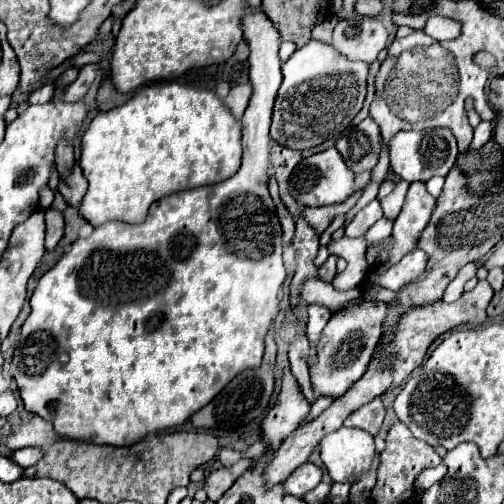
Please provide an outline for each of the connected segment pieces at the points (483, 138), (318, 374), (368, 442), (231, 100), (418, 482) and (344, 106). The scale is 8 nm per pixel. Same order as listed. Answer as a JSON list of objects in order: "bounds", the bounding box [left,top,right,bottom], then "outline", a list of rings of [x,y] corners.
[{"bounds":[469,121,493,149],"outline":[[[481,121],[479,127],[475,129],[475,137],[473,137],[469,149],[479,149],[481,145],[485,145],[491,139],[491,135],[493,135],[493,125],[487,121]]]},{"bounds":[309,301,387,397],"outline":[[[365,301],[359,305],[345,307],[331,315],[329,323],[325,325],[321,339],[317,343],[317,357],[315,363],[309,369],[311,375],[311,387],[315,397],[341,397],[353,383],[361,379],[365,373],[371,355],[375,351],[375,345],[381,337],[381,321],[385,317],[387,305],[381,301]]]},{"bounds":[319,427,375,483],"outline":[[[341,427],[321,439],[319,453],[333,481],[355,483],[375,455],[373,435],[355,427]]]},{"bounds":[225,83,253,119],"outline":[[[247,83],[247,85],[237,85],[237,87],[233,87],[233,89],[229,91],[229,95],[227,95],[227,99],[225,99],[225,105],[231,109],[231,113],[233,113],[237,119],[241,119],[245,107],[249,105],[251,93],[253,93],[253,89],[251,89],[249,83]]]},{"bounds":[415,468,447,490],"outline":[[[428,468],[422,471],[415,480],[416,489],[427,490],[433,484],[441,481],[447,472],[439,472],[439,468]]]},{"bounds":[271,39,369,151],"outline":[[[311,39],[307,45],[297,49],[281,69],[283,83],[275,99],[271,139],[289,149],[303,151],[321,145],[327,137],[341,137],[363,107],[369,65],[349,61],[341,57],[341,53],[335,53],[329,43]]]}]

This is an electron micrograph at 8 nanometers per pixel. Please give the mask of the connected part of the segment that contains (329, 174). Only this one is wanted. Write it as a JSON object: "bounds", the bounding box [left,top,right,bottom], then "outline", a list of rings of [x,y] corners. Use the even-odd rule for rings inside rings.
{"bounds":[289,147,355,207],"outline":[[[329,147],[321,153],[315,153],[307,159],[303,159],[291,173],[289,179],[289,193],[297,199],[297,203],[305,207],[323,207],[323,205],[337,205],[347,201],[351,195],[355,195],[355,175],[351,169],[347,169],[343,157],[335,147]]]}

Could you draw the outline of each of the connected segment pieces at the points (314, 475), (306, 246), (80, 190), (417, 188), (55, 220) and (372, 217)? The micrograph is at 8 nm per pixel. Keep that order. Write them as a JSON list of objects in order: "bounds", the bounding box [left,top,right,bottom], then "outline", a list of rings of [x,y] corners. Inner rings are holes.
[{"bounds":[283,463,321,499],"outline":[[[303,463],[293,471],[293,475],[289,475],[289,479],[283,483],[283,489],[287,495],[303,499],[311,489],[319,485],[319,481],[321,481],[321,469],[315,467],[313,463]]]},{"bounds":[291,207,319,307],"outline":[[[301,207],[301,215],[297,219],[297,233],[295,233],[295,249],[297,249],[297,271],[295,271],[295,277],[291,281],[291,307],[299,307],[301,303],[301,285],[305,279],[311,279],[311,277],[317,277],[317,265],[315,265],[315,257],[317,257],[317,251],[319,251],[319,233],[307,223],[307,219],[303,217],[303,209]]]},{"bounds":[59,165,87,209],"outline":[[[79,165],[73,167],[73,173],[67,181],[59,181],[59,193],[65,197],[67,205],[79,209],[85,193],[87,193],[87,179],[83,177],[83,171]]]},{"bounds":[373,183,435,273],"outline":[[[411,183],[403,209],[393,225],[391,237],[395,237],[395,241],[389,251],[389,257],[385,263],[373,265],[373,273],[383,273],[383,269],[395,265],[397,261],[401,261],[401,257],[411,253],[413,247],[417,247],[417,241],[425,225],[429,225],[433,209],[435,209],[435,199],[427,193],[425,183]]]},{"bounds":[45,209,63,251],"outline":[[[53,209],[45,211],[45,235],[47,235],[47,241],[45,241],[47,251],[53,251],[63,237],[63,215],[59,211],[53,211]]]},{"bounds":[345,199,383,237],"outline":[[[375,199],[375,201],[371,201],[367,207],[363,207],[363,209],[353,217],[353,221],[345,227],[345,235],[349,235],[349,237],[361,235],[361,233],[365,233],[375,221],[379,221],[381,217],[383,217],[381,205],[379,205],[379,201]]]}]

